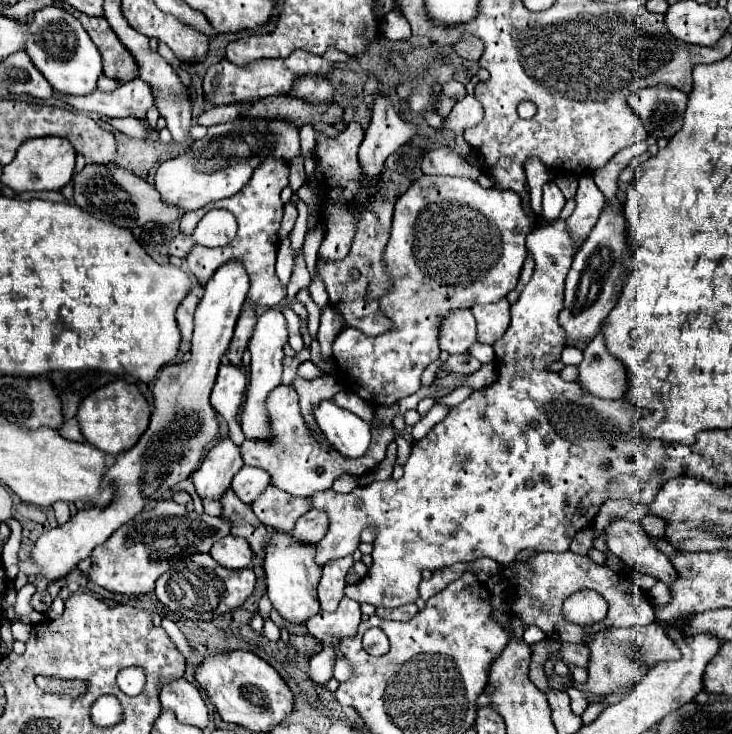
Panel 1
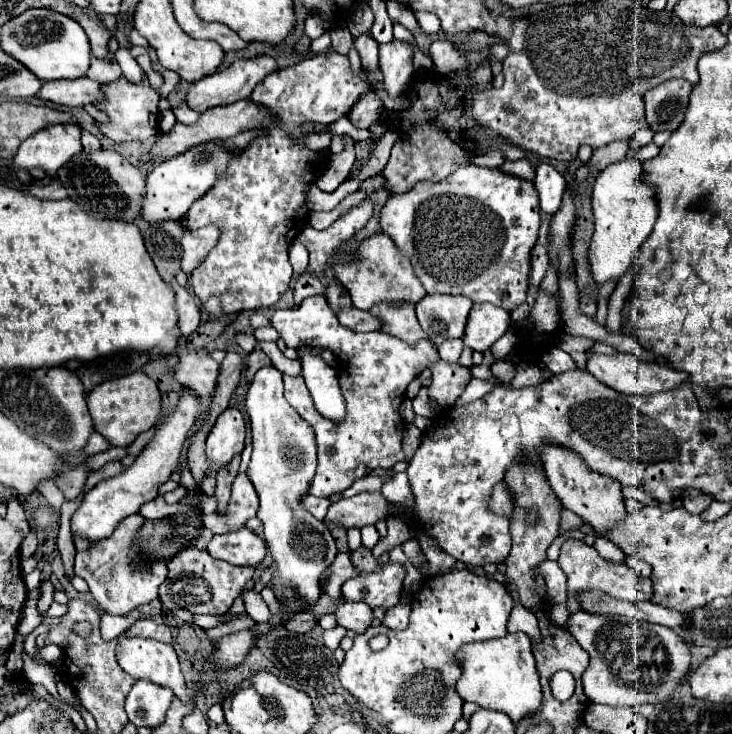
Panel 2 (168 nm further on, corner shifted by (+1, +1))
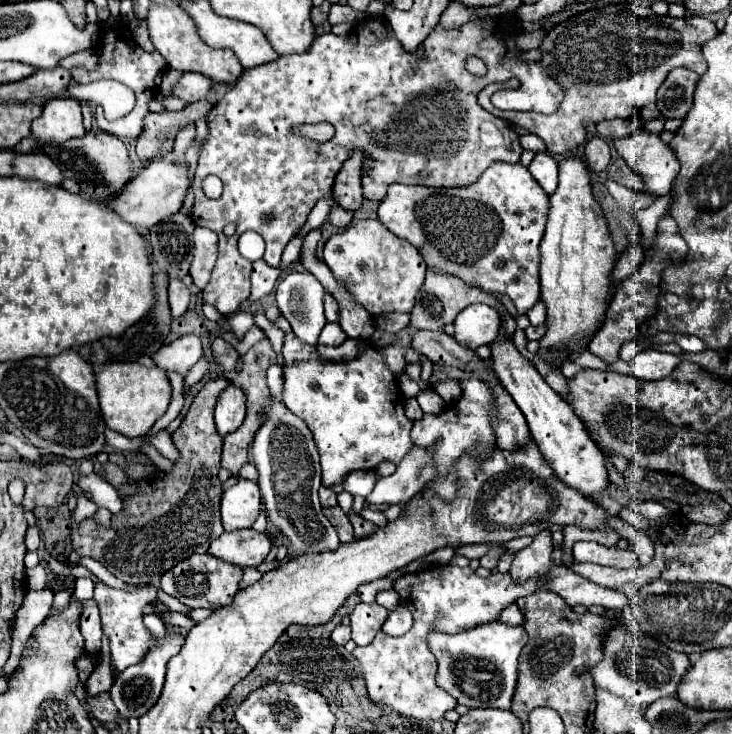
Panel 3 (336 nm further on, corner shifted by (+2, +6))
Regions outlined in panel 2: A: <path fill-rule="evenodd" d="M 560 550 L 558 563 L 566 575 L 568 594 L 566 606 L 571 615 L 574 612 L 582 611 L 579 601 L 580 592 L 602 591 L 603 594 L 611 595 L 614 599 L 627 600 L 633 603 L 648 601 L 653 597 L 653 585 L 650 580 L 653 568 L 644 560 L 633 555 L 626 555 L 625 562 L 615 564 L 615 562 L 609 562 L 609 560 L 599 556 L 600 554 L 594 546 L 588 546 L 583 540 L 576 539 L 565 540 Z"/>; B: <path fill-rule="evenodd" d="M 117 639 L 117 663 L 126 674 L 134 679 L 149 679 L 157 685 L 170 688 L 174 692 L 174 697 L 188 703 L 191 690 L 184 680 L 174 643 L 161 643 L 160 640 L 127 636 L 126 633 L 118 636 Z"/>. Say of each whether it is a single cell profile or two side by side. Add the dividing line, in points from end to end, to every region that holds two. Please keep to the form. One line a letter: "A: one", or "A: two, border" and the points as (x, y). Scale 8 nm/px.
A: two, border (624, 562), (642, 577), (649, 579)
B: one

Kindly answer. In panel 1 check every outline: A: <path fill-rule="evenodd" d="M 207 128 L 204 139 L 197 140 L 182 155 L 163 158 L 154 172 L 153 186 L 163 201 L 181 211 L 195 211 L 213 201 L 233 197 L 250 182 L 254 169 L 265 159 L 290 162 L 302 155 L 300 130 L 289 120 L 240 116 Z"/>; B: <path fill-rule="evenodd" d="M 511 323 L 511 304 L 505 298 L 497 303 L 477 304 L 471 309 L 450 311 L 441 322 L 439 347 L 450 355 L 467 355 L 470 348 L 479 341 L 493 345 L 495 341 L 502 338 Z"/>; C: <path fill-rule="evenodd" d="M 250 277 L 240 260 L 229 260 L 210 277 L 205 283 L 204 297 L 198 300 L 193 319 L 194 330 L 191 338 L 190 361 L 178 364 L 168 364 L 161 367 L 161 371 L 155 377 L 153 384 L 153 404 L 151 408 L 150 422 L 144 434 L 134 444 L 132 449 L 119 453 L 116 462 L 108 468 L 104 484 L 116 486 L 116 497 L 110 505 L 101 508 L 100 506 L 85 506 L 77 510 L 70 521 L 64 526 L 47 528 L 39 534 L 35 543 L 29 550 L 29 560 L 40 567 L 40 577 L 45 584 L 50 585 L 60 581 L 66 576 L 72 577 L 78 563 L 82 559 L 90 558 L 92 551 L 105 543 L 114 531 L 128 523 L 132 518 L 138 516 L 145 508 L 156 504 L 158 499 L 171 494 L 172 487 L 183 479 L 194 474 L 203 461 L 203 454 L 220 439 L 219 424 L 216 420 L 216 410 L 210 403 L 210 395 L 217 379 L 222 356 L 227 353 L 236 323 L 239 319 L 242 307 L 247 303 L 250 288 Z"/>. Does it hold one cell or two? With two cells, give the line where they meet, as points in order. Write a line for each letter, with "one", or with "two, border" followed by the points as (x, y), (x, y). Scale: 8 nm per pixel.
A: one
B: two, border (471, 309), (470, 311), (475, 318), (477, 340)
C: one

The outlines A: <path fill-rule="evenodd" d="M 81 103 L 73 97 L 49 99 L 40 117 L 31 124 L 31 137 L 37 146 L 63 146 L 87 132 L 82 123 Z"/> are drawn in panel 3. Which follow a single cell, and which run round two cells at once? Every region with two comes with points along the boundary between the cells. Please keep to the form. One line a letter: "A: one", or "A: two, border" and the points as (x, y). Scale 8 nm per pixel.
A: one

